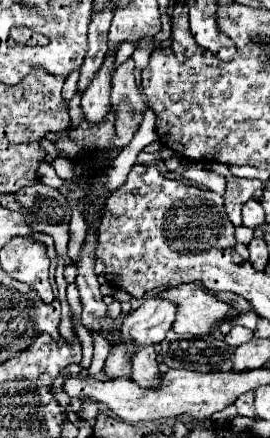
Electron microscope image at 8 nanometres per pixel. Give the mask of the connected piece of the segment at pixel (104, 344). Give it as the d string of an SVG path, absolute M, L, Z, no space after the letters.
M92 331L91 334L92 339L94 339L94 357L90 363L90 375L96 375L104 369L104 363L106 363L106 357L110 355L112 345L99 332Z

